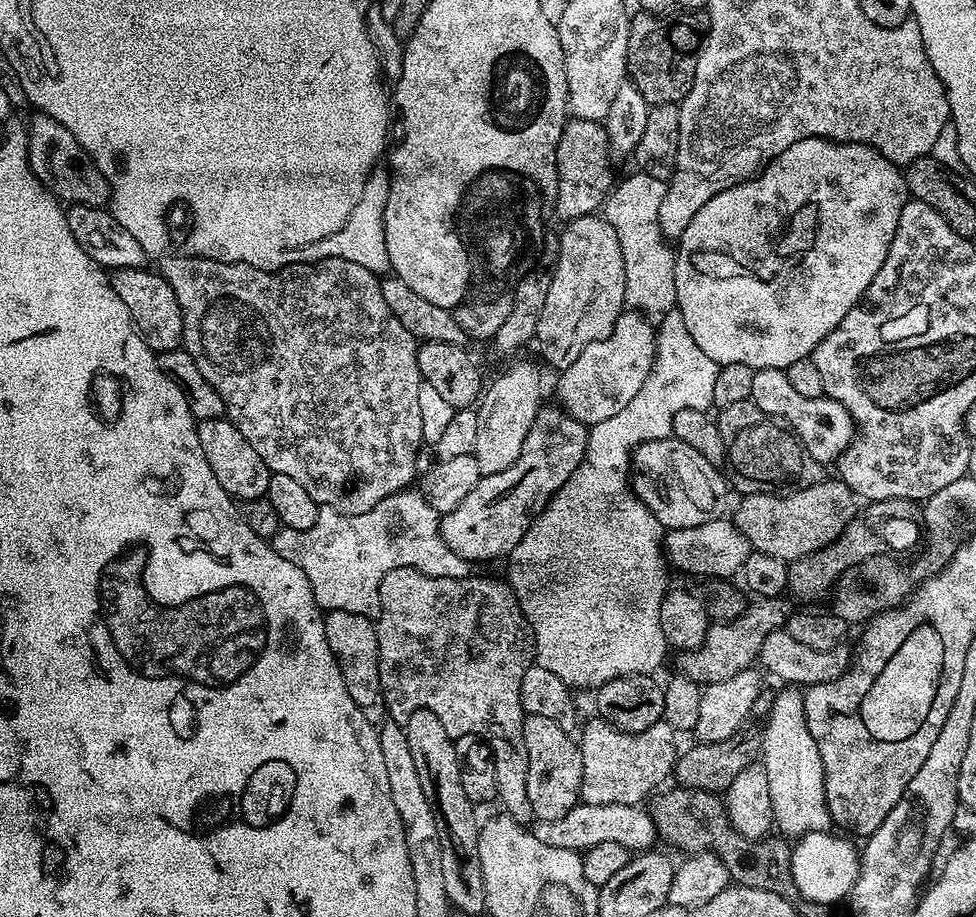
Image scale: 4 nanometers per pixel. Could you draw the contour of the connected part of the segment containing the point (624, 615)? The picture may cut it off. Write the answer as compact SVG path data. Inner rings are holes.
M677 307L670 309L665 316L659 317L655 334L656 360L652 364L652 369L642 386L642 390L638 390L638 394L634 394L633 400L623 410L618 410L618 414L614 414L614 418L606 418L606 422L598 422L589 427L586 454L584 460L578 466L578 470L574 470L574 474L570 474L568 481L553 494L552 501L545 508L539 509L538 515L529 524L522 542L518 542L518 546L514 546L514 550L510 553L510 561L512 560L510 587L516 594L520 611L524 613L527 627L530 629L531 639L534 641L535 663L542 665L546 670L550 670L550 674L558 674L558 678L562 678L564 684L573 686L578 690L579 688L595 690L601 684L610 682L614 678L622 678L630 674L651 676L657 671L655 668L663 662L664 655L670 652L670 645L666 634L662 634L662 622L660 621L660 603L670 584L670 581L664 577L666 557L662 547L662 529L658 518L654 518L651 510L636 497L636 493L632 490L630 483L632 451L642 442L669 439L672 436L674 414L678 414L678 410L689 408L699 412L708 412L712 408L714 378L718 365L710 358L706 358L706 354L702 354L702 346L698 346L698 342L694 342L694 338L690 338L690 330L686 330L686 322Z

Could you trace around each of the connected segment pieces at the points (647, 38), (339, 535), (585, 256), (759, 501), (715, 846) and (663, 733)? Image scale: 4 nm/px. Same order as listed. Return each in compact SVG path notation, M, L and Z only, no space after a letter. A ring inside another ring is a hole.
M637 11L628 21L628 70L627 79L642 93L648 105L674 104L679 105L684 95L692 89L692 68L688 67L695 61L702 43L702 28L684 14L657 14L655 12Z
M405 490L390 494L390 498L382 498L374 510L347 516L333 508L321 507L318 518L310 530L294 530L293 528L281 527L280 531L272 537L270 543L274 551L286 562L294 562L302 574L310 582L310 590L314 594L317 606L328 612L346 610L350 614L362 614L369 618L376 618L380 615L380 587L382 578L390 574L390 570L399 568L416 568L427 576L438 578L462 578L473 575L474 568L467 560L463 560L446 542L440 533L441 513L430 506L423 491Z
M593 214L567 221L559 233L560 257L552 272L546 306L538 318L536 340L544 347L544 360L555 370L574 366L574 361L590 342L606 338L614 330L616 320L625 311L624 259L618 234L603 215Z
M825 478L814 486L797 488L795 492L787 494L769 494L763 490L755 494L757 496L748 496L737 506L736 516L734 515L736 529L748 539L749 545L755 551L785 562L819 553L821 548L831 545L837 536L842 536L844 528L858 516L856 513L857 495L851 492L839 478L833 478L833 480Z
M671 787L657 791L650 800L650 813L656 827L656 835L661 841L665 840L668 844L677 844L684 854L712 850L726 864L731 879L741 888L766 890L785 898L792 898L797 895L794 878L791 874L790 848L788 844L787 846L783 844L783 842L785 843L783 839L780 839L781 841L772 840L773 838L751 840L743 837L728 823L724 801L717 793L707 792L701 788Z
M592 718L582 732L583 728L578 736L582 754L580 799L585 804L639 805L665 783L667 776L669 779L673 775L678 759L678 736L665 722L641 732L623 732L605 720Z

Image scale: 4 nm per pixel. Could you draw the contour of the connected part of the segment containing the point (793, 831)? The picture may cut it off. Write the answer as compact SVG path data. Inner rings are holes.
M796 686L781 689L772 700L772 709L764 724L764 737L759 737L758 748L762 753L775 827L780 827L785 837L799 838L808 832L823 832L829 827L828 799L824 789L822 754L818 754L814 734L810 734L806 726L804 692Z

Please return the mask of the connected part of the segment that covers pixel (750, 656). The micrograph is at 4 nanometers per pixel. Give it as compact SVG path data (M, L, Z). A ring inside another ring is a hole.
M753 599L747 610L737 620L709 623L708 633L702 646L679 653L679 671L699 686L726 682L726 678L734 678L734 674L749 671L757 663L762 650L762 642L771 632L783 628L780 612L776 612L772 604L760 604Z

